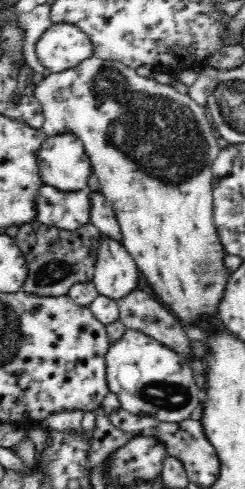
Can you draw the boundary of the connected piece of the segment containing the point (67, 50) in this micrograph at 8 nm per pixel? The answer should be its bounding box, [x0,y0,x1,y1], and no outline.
[36,24,95,73]

